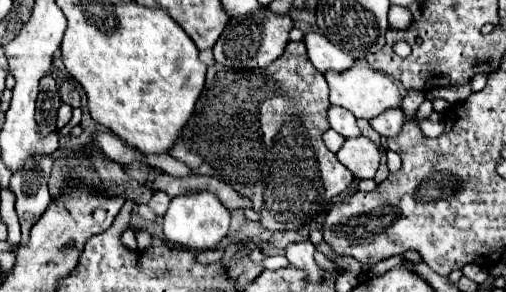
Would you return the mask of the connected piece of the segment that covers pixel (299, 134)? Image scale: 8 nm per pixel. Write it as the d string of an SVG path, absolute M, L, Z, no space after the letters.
M289 41L287 47L285 47L285 53L283 53L279 59L275 59L275 61L273 61L269 67L265 67L265 69L257 69L257 71L237 71L237 69L229 69L229 67L219 65L219 63L215 63L213 67L209 67L205 89L201 91L201 97L197 99L195 111L193 111L193 115L189 117L189 123L183 127L181 135L177 137L175 145L171 147L169 155L173 155L175 159L187 163L197 175L213 175L213 177L217 177L217 179L223 179L223 181L229 183L235 191L239 191L241 195L249 197L251 203L253 203L253 209L261 215L261 225L263 225L265 229L269 229L269 231L295 231L295 229L301 229L303 225L311 223L317 215L321 215L321 213L325 211L325 209L321 209L321 207L325 207L335 195L347 191L349 185L353 183L353 173L351 173L345 165L339 163L337 155L331 153L331 151L325 147L323 139L321 139L321 135L329 129L327 111L329 111L329 89L327 89L325 77L311 65L311 61L309 61L309 57L307 57L305 43L303 43L303 41L299 41L299 43Z

